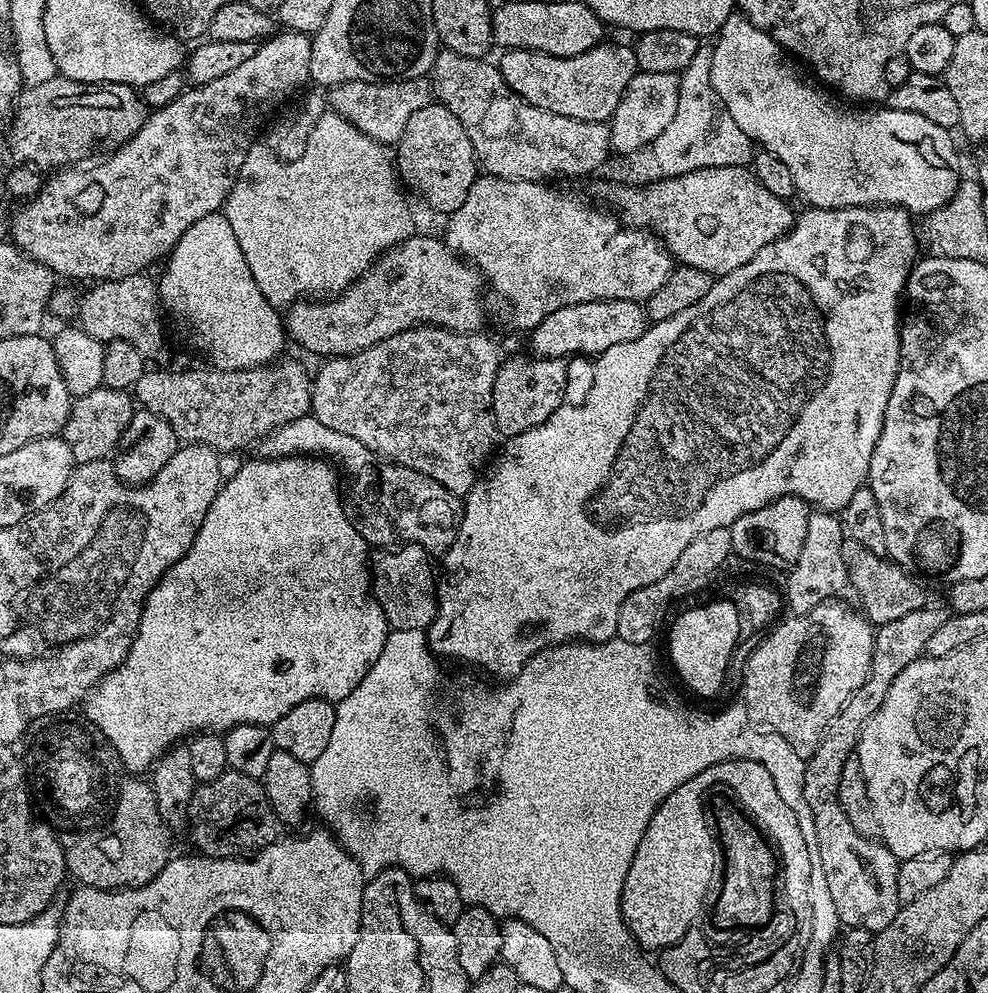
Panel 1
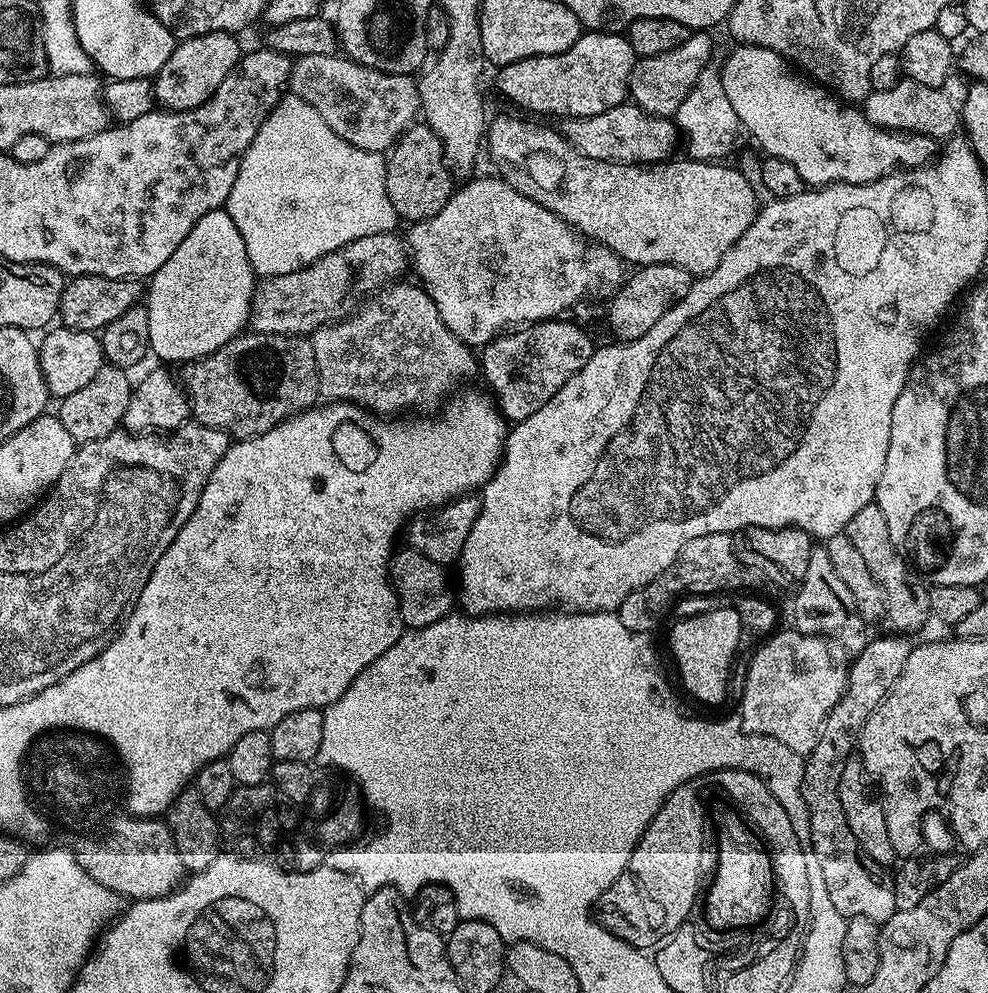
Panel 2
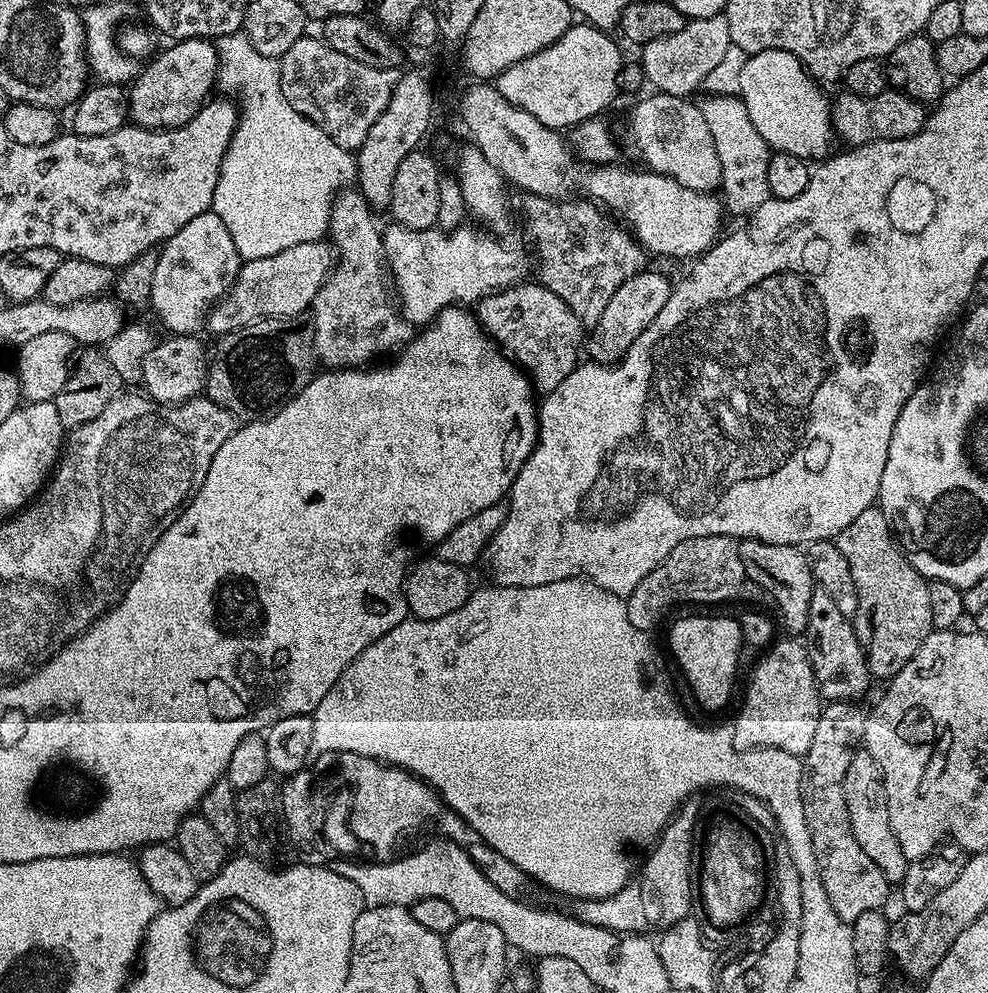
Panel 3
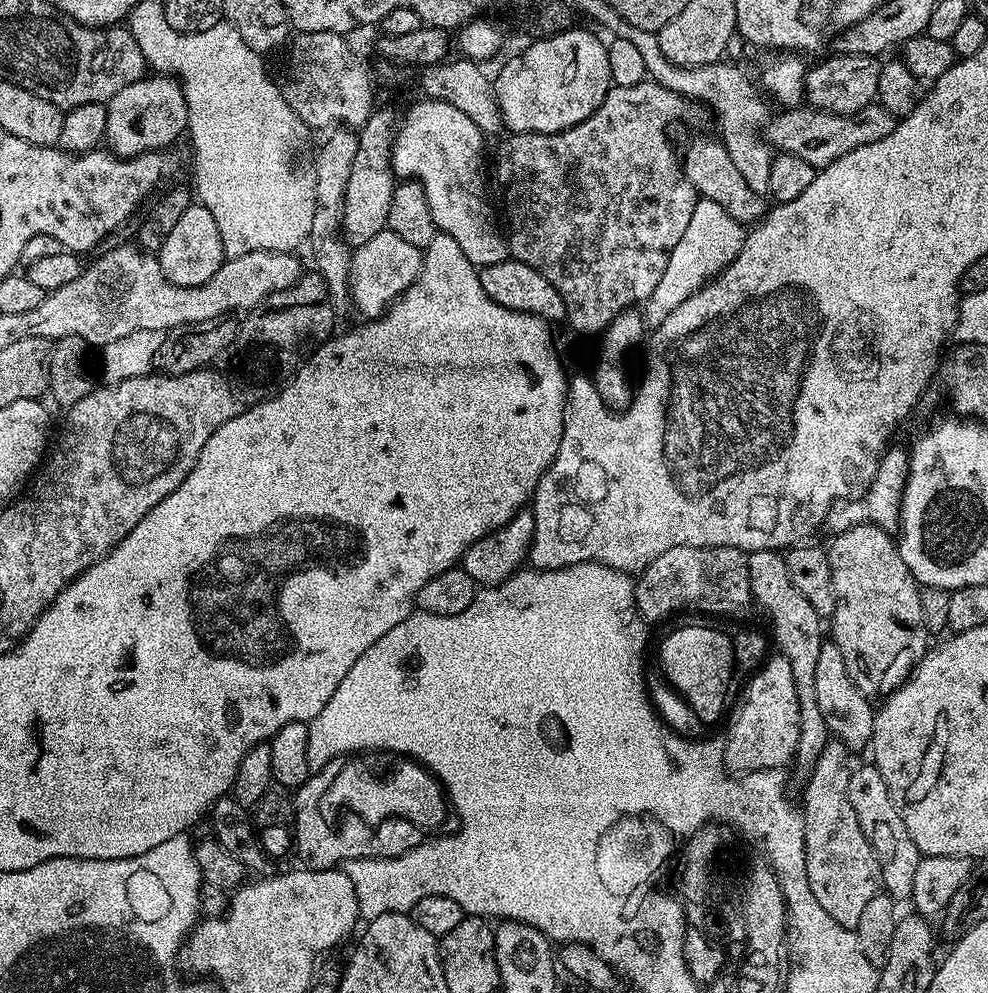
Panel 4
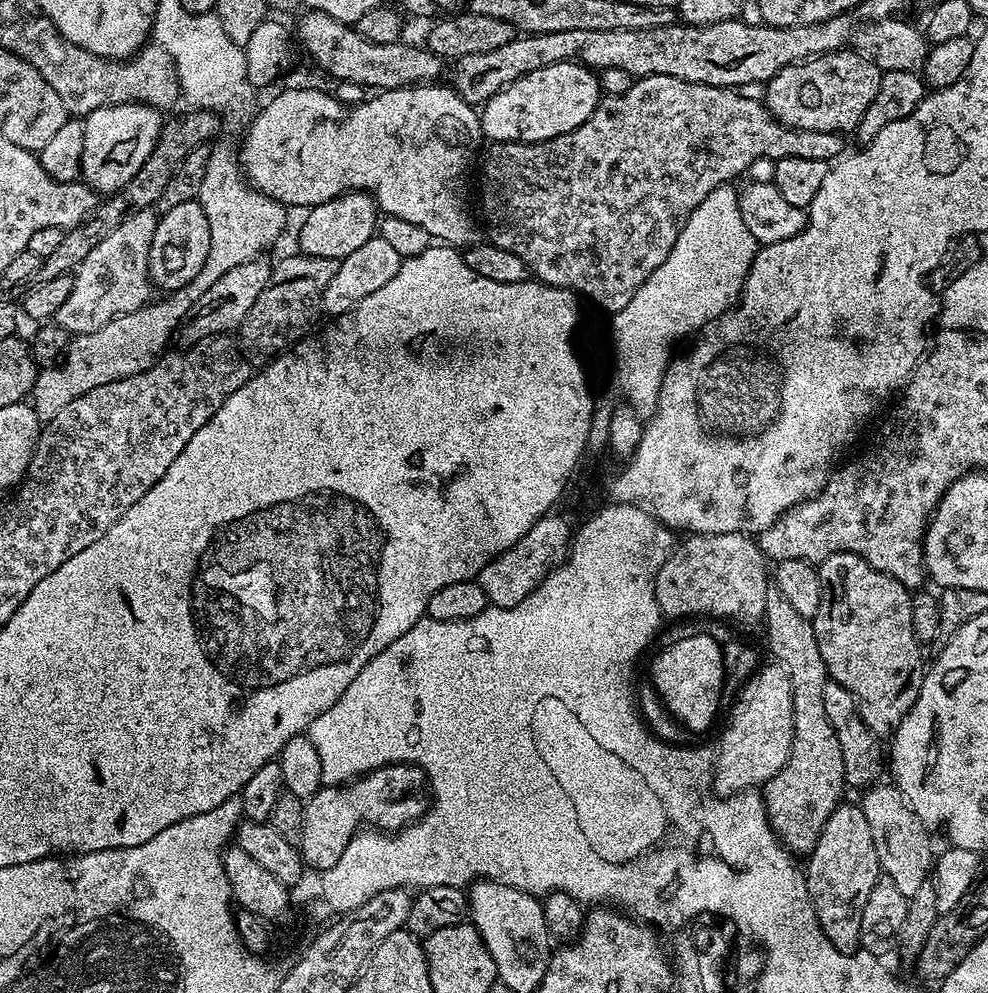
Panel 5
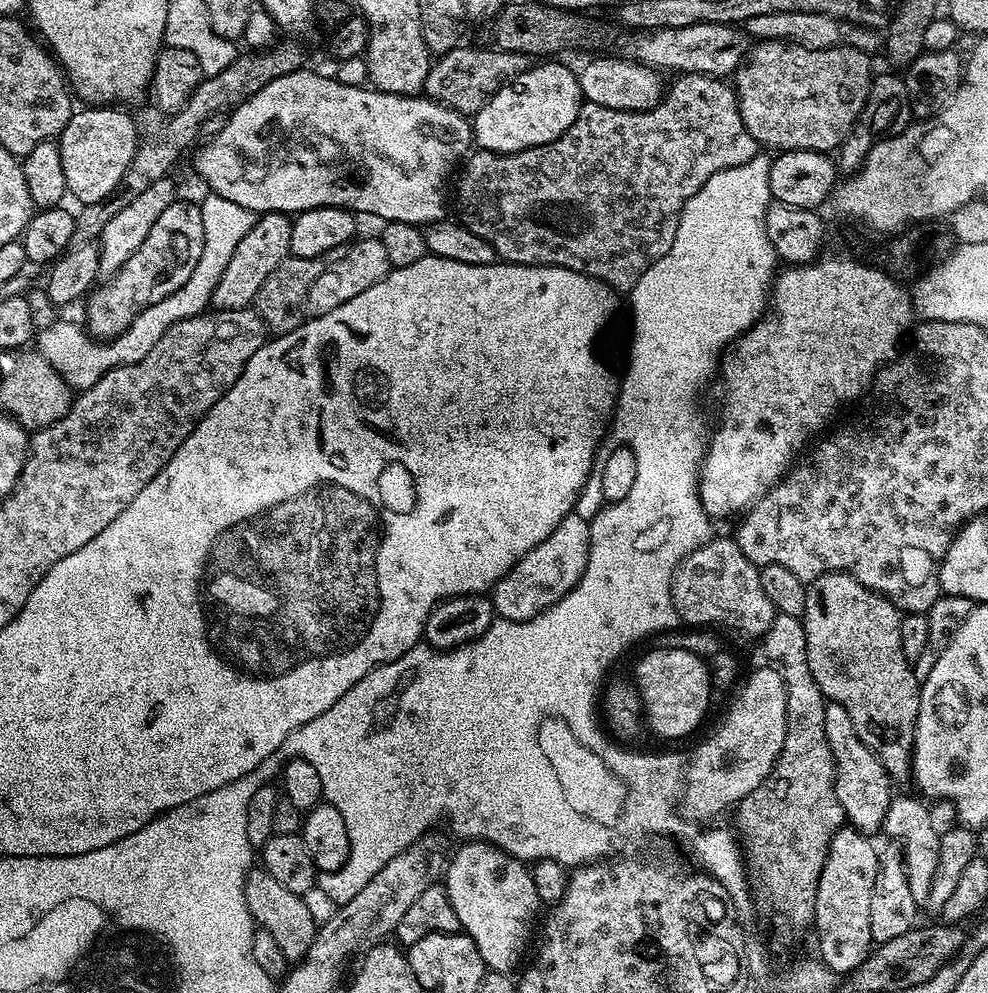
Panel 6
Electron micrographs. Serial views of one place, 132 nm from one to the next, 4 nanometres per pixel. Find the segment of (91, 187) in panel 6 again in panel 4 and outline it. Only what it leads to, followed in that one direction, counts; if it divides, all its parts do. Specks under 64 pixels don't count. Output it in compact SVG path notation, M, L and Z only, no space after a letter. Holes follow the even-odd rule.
M148 74L130 86L122 86L106 105L107 147L113 156L127 158L143 152L168 150L179 136L185 135L188 127L188 107L179 83L171 76Z

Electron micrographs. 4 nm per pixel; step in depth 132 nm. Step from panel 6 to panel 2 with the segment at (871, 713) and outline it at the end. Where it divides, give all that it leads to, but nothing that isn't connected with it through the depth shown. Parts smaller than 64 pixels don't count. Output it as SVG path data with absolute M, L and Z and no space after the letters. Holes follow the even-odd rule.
M875 502L862 506L854 518L850 518L846 534L854 547L860 551L862 558L866 558L866 566L870 566L870 574L884 591L886 605L886 624L896 634L913 634L924 623L929 623L928 588L925 581L905 562L900 551L890 542L890 526L886 526L886 514Z

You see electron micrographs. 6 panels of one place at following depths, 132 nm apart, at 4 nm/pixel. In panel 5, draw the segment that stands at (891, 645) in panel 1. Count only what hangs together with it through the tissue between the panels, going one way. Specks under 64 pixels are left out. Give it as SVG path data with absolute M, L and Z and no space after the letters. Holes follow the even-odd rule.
M848 803L837 804L830 818L826 818L826 826L822 826L814 850L806 856L808 893L812 896L816 917L826 938L830 938L840 952L855 952L860 948L862 906L866 906L870 890L874 890L882 875L874 850L874 834L870 834L870 822L866 822L866 814L862 814L855 803Z

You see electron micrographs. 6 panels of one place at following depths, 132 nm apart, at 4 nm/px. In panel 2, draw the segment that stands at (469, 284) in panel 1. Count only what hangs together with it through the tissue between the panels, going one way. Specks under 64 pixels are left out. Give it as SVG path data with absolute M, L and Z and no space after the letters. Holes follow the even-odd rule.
M395 231L390 232L379 232L373 236L367 236L366 238L358 238L354 242L350 242L346 246L342 246L338 251L326 254L322 258L315 260L310 266L306 266L302 270L294 270L290 274L278 274L277 276L270 276L261 279L256 286L256 293L252 295L252 314L250 317L250 324L253 329L257 332L265 332L266 334L286 334L287 336L308 336L309 334L316 331L317 328L322 324L329 322L335 322L337 320L343 320L355 313L359 309L362 301L373 295L377 290L401 279L400 276L405 271L406 273L410 268L410 257L408 250L403 239L400 240L396 237Z

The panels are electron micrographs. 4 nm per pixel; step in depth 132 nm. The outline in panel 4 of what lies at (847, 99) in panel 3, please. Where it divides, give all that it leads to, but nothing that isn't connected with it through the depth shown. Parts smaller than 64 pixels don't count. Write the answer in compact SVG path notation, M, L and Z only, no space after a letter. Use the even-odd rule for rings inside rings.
M879 102L868 104L851 116L822 112L811 106L796 107L800 106L780 110L776 117L773 115L763 125L763 138L777 153L794 154L794 158L810 162L810 166L817 170L830 166L830 162L838 162L842 154L850 154L850 150L858 150L858 146L870 146L870 142L886 138L886 134L890 134L898 122L898 118Z

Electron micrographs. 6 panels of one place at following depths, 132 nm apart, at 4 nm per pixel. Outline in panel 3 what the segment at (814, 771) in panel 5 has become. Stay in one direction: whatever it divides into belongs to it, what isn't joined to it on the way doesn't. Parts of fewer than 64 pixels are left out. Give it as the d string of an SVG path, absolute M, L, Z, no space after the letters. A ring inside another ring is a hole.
M740 540L740 553L747 579L757 580L768 591L768 596L776 603L785 626L792 631L789 633L803 633L808 626L810 598L814 591L807 555L795 544L771 544L761 540Z

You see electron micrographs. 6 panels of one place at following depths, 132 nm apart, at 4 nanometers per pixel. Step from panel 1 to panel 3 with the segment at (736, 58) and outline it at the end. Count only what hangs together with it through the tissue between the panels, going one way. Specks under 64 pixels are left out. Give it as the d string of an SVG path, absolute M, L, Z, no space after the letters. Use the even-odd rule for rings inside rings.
M765 50L763 52L751 53L750 59L742 70L739 98L743 100L746 110L752 117L754 128L758 130L767 142L770 149L813 158L823 157L824 148L828 148L834 141L832 131L832 120L826 115L826 100L820 92L816 92L817 85L810 82L807 68L803 67L799 60L794 60L789 52L778 52Z

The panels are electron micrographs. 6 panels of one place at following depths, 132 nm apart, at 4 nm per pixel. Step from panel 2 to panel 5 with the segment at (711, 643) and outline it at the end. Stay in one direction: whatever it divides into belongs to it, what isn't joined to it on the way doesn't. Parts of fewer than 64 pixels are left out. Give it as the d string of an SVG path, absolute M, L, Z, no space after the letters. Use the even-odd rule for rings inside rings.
M684 636L664 648L652 660L652 684L660 695L662 703L676 720L681 720L692 732L704 732L716 720L716 711L722 708L725 672L723 666L723 647L721 641L712 636Z

